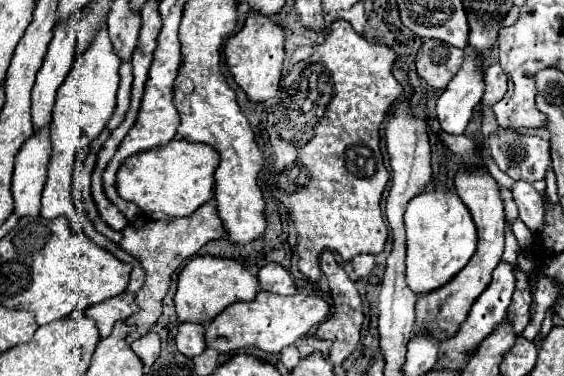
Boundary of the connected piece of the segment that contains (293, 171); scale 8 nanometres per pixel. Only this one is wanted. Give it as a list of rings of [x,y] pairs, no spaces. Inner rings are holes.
[[[339,19],[333,21],[325,41],[315,45],[309,59],[291,67],[289,75],[281,81],[275,103],[267,113],[269,145],[273,149],[273,199],[277,199],[289,215],[289,237],[291,247],[291,275],[295,279],[305,277],[307,281],[319,281],[319,255],[329,249],[349,261],[359,253],[377,255],[383,251],[387,241],[387,225],[381,215],[381,195],[387,187],[389,173],[383,165],[379,151],[379,125],[383,123],[387,109],[395,99],[403,95],[403,87],[391,73],[395,53],[387,45],[369,43],[357,35],[351,23]]]

